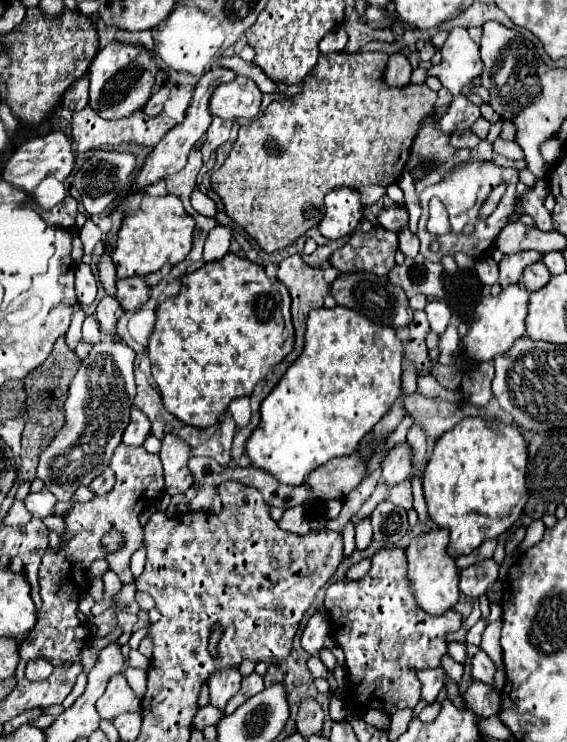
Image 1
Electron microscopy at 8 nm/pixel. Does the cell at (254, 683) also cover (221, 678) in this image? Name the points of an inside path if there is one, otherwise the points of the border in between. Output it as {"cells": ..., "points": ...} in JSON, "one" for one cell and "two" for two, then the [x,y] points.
{"cells":"two","points":[[223,711],[226,709],[226,706],[229,704],[229,701],[233,699],[233,697],[239,692],[243,678]]}

